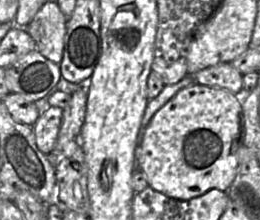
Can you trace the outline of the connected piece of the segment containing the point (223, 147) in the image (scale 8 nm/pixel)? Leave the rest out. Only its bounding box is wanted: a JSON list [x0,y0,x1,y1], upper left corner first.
[139,83,243,200]

